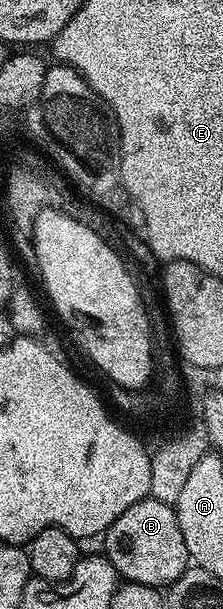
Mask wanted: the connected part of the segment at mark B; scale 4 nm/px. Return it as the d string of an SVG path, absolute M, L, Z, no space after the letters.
M151 496L141 498L132 504L132 508L120 512L106 529L104 541L104 557L113 564L119 579L128 582L166 588L191 565L184 532L180 532L177 509Z

